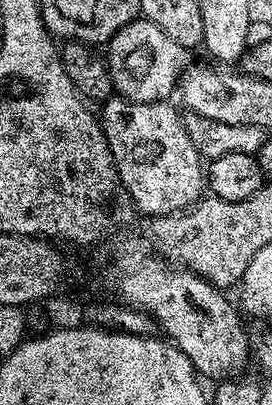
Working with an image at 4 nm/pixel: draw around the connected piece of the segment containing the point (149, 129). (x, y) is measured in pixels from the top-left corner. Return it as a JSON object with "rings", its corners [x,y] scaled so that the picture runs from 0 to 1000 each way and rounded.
{"rings":[[[408,235],[371,259],[379,331],[423,395],[438,447],[482,486],[485,509],[507,523],[515,516],[518,523],[540,526],[544,538],[603,536],[625,526],[699,516],[754,477],[750,390],[732,385],[724,363],[710,363],[710,343],[695,343],[680,323],[662,272],[643,272],[629,257],[625,247],[518,254],[482,249],[471,240]]]}

